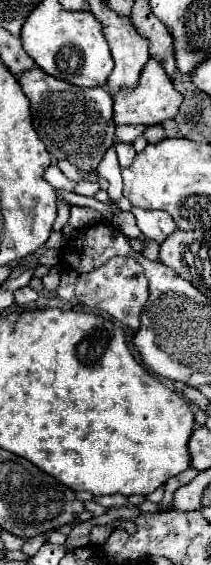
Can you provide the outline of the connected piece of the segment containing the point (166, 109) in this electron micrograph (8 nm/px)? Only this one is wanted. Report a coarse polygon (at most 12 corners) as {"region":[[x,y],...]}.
{"region":[[148,59],[138,85],[114,97],[116,125],[174,119],[182,95]]}

